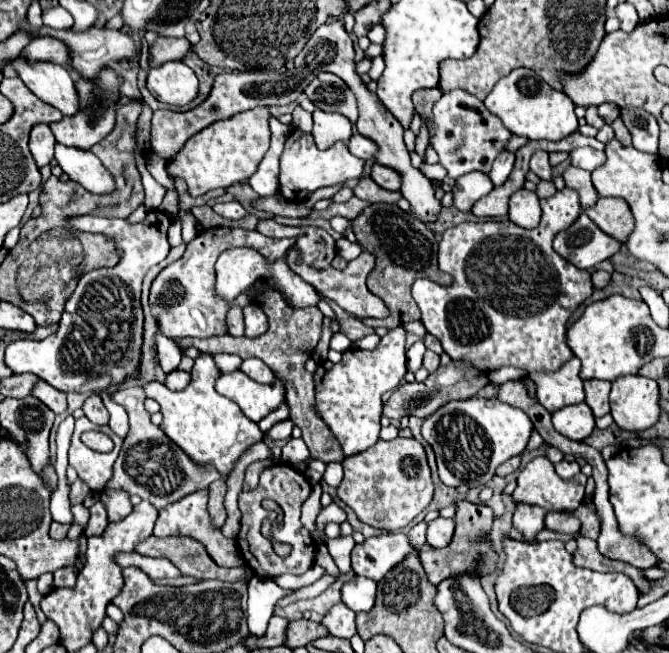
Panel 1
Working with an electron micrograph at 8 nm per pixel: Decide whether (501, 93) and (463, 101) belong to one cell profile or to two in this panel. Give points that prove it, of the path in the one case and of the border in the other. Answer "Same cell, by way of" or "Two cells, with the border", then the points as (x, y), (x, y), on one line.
Two cells, with the border (484, 101), (486, 108), (496, 114), (496, 116), (499, 116), (502, 124), (513, 134)

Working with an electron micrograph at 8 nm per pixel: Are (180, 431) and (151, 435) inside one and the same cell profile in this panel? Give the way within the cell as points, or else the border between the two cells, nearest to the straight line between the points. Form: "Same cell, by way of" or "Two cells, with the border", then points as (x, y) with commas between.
Two cells, with the border (159, 425), (162, 432), (170, 440), (173, 440), (174, 444), (177, 444), (193, 463), (196, 463), (199, 467), (214, 467), (220, 473), (221, 479)

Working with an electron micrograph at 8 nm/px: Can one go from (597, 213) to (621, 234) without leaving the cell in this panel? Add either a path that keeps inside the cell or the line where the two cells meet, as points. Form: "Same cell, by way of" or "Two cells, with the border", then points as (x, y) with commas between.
Same cell, by way of (607, 227)

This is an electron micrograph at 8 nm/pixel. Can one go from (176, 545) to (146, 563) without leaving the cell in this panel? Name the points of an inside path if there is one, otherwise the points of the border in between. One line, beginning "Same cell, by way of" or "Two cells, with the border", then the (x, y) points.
Two cells, with the border (134, 552), (144, 556), (167, 558), (176, 568), (180, 569), (181, 575)

